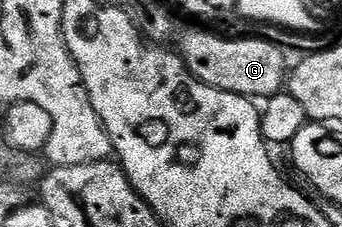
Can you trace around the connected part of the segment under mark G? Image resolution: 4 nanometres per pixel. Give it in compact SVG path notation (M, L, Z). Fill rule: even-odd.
M188 31L180 39L178 54L191 75L235 95L267 97L276 94L286 83L284 55L264 39L223 39L208 31Z

